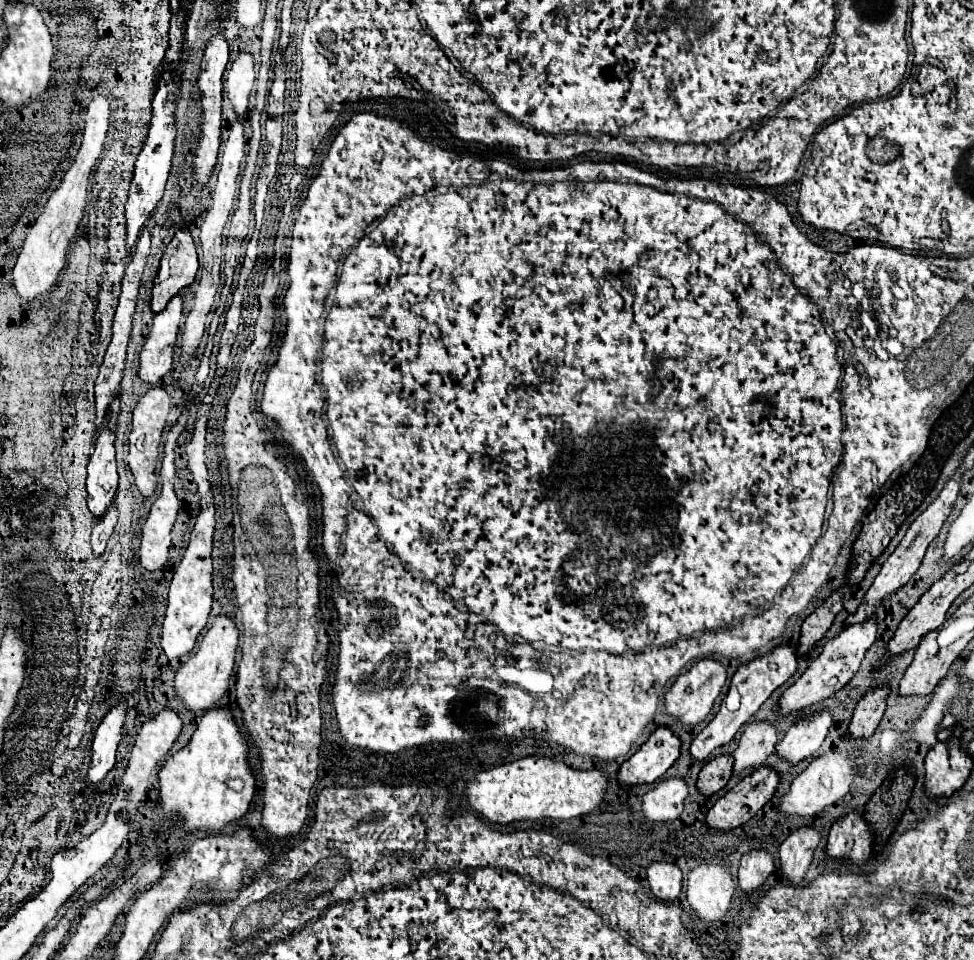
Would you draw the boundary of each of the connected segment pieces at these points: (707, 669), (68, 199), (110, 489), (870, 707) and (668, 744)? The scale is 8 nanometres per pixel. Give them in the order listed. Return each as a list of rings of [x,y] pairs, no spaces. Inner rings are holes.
[[[711,658],[695,662],[685,674],[681,674],[675,680],[671,690],[667,692],[667,696],[665,696],[667,712],[673,714],[675,718],[679,718],[683,724],[691,724],[691,726],[699,724],[711,712],[713,702],[719,696],[725,680],[727,680],[727,670],[725,670],[725,666],[721,662],[711,660]]]
[[[99,94],[91,104],[87,106],[87,118],[85,118],[85,130],[83,130],[83,144],[75,156],[75,162],[63,176],[61,186],[51,194],[49,202],[45,204],[41,216],[35,220],[33,228],[29,230],[25,244],[19,252],[17,264],[13,268],[13,280],[17,294],[23,300],[33,300],[41,294],[45,294],[55,282],[59,272],[65,266],[65,254],[69,248],[71,238],[77,234],[77,226],[83,218],[83,208],[85,208],[85,196],[87,196],[87,184],[89,184],[89,172],[95,166],[103,142],[107,138],[107,128],[109,128],[109,100],[105,100],[103,94]]]
[[[103,428],[95,442],[95,452],[87,466],[87,504],[95,518],[101,518],[113,504],[117,494],[117,466],[115,466],[115,434]]]
[[[877,686],[869,690],[859,702],[853,712],[853,720],[849,726],[849,732],[853,738],[869,738],[873,736],[875,728],[879,726],[883,712],[887,708],[887,696],[889,696],[889,686]]]
[[[659,726],[649,740],[621,766],[619,782],[623,786],[633,784],[653,784],[661,778],[681,754],[679,736],[667,728]]]

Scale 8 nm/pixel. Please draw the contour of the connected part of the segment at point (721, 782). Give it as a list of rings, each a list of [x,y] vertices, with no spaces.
[[[721,754],[713,760],[709,760],[697,778],[697,788],[701,794],[711,796],[715,792],[719,792],[731,778],[733,772],[733,756],[731,754]]]

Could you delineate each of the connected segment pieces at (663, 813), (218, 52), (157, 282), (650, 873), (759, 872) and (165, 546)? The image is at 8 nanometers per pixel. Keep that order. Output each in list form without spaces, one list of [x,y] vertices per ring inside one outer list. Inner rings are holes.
[[[665,778],[643,796],[643,814],[651,822],[667,822],[679,818],[683,812],[683,800],[689,788],[683,778]]]
[[[217,32],[215,36],[211,36],[211,40],[207,42],[205,50],[203,50],[203,62],[201,62],[201,72],[197,78],[197,86],[201,92],[201,134],[197,140],[197,148],[195,148],[195,158],[193,158],[193,174],[197,178],[199,188],[205,188],[213,168],[217,164],[217,152],[221,146],[221,92],[223,92],[223,72],[225,66],[229,62],[229,44],[223,36],[223,32]]]
[[[187,228],[177,230],[175,238],[167,244],[159,272],[153,280],[153,290],[151,290],[151,312],[159,314],[167,302],[181,294],[187,286],[193,284],[197,274],[197,252],[193,238]]]
[[[667,860],[651,862],[647,866],[647,880],[651,886],[651,892],[665,902],[671,902],[681,892],[681,870],[677,864],[671,864]]]
[[[751,850],[751,852],[743,854],[741,864],[739,864],[739,874],[737,874],[741,890],[745,890],[745,892],[755,890],[757,886],[761,886],[767,880],[767,876],[773,870],[775,870],[773,856],[767,850]]]
[[[183,411],[179,417],[177,424],[173,426],[168,433],[165,434],[166,443],[164,445],[164,455],[162,459],[162,467],[160,475],[162,478],[162,490],[159,494],[159,498],[155,500],[155,504],[151,506],[151,512],[145,520],[145,526],[143,526],[143,532],[141,532],[141,546],[139,546],[139,562],[145,570],[153,572],[153,570],[159,570],[163,568],[163,564],[167,562],[167,554],[169,554],[169,546],[171,546],[171,528],[173,528],[173,522],[175,522],[175,516],[181,508],[181,501],[175,496],[174,481],[176,478],[177,468],[175,467],[175,448],[180,435],[186,430],[188,423],[189,413]]]

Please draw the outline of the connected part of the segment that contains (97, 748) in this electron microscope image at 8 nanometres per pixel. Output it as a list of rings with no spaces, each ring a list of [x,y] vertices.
[[[119,700],[119,704],[99,724],[91,742],[91,764],[85,780],[87,784],[101,782],[107,776],[107,772],[115,766],[115,752],[123,734],[121,726],[125,722],[125,710],[127,702]]]

